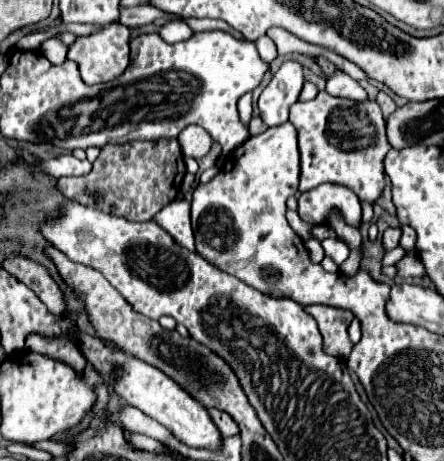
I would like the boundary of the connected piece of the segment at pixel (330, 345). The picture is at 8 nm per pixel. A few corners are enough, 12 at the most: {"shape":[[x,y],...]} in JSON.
{"shape":[[308,306],[316,318],[324,350],[348,358],[350,310]]}

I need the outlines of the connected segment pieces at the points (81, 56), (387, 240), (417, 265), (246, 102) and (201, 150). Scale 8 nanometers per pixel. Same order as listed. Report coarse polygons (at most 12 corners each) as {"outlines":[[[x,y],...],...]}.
{"outlines":[[[112,22],[78,36],[68,60],[86,84],[128,68],[130,30]],[[386,228],[384,248],[396,248],[400,228]],[[406,254],[398,264],[398,276],[426,276],[416,254]],[[252,94],[238,100],[242,124],[248,128],[252,118]],[[200,126],[180,132],[182,154],[206,156],[212,138]]]}

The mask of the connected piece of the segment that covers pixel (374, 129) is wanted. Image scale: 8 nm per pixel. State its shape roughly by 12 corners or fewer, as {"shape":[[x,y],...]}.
{"shape":[[322,90],[290,108],[300,192],[374,204],[392,146],[376,102]]}

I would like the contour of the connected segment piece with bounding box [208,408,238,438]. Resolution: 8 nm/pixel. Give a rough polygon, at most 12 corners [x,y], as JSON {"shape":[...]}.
{"shape":[[208,408],[222,436],[238,434],[238,424],[220,408]]}

